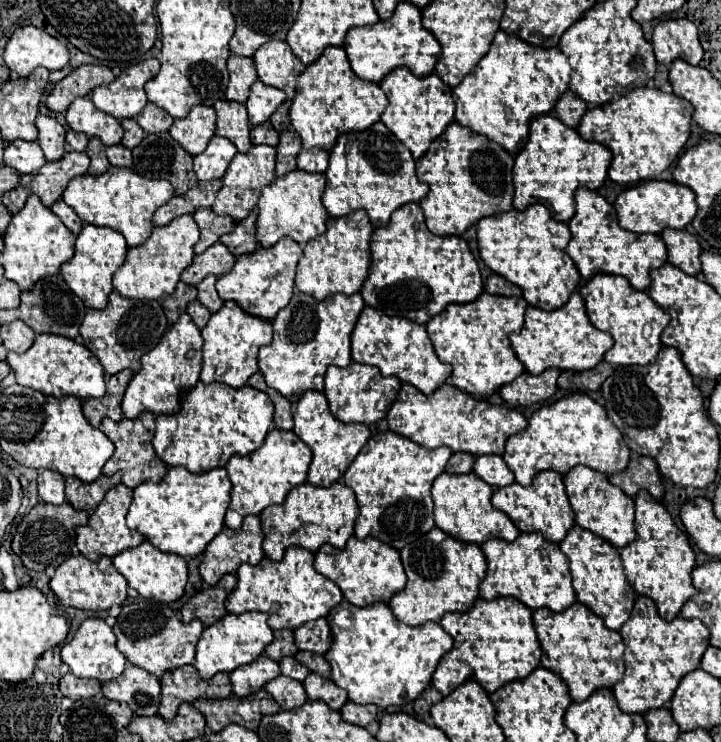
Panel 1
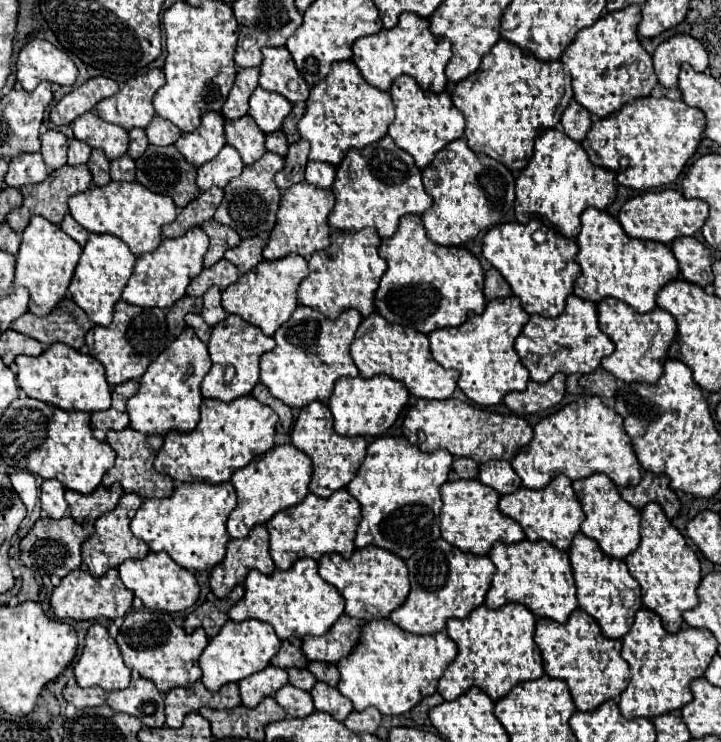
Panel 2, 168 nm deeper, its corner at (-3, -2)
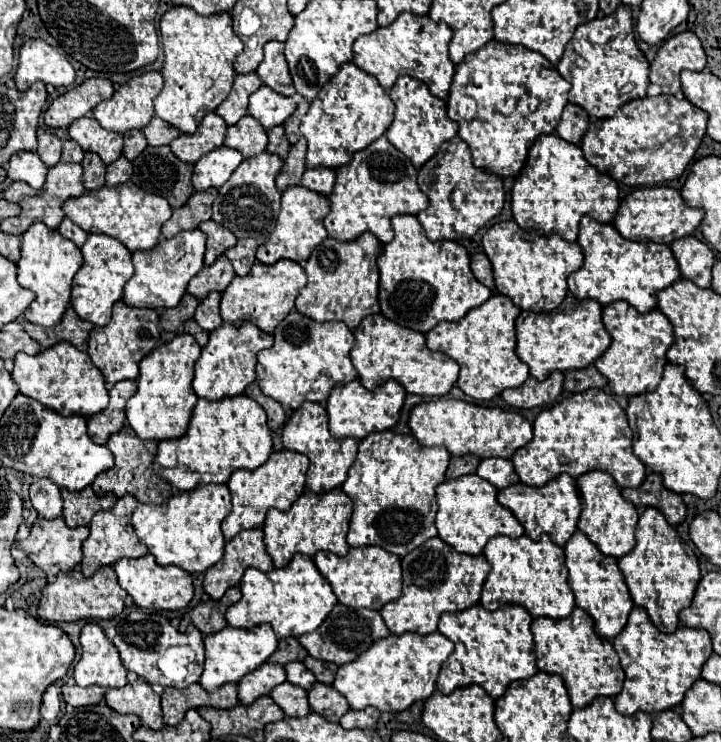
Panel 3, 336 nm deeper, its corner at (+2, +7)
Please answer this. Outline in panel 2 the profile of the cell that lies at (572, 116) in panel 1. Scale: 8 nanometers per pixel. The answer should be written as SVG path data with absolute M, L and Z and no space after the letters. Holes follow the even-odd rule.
M571 102L567 106L567 110L563 112L563 118L561 118L561 126L563 126L563 132L581 142L587 134L587 130L591 128L591 114L587 114L587 110L583 110L583 106L579 106L579 102Z

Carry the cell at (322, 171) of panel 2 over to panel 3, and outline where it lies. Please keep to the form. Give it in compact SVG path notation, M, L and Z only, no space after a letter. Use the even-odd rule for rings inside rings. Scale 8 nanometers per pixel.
M306 169L302 177L302 185L310 191L318 191L320 195L328 197L332 193L336 181L336 171L334 169Z

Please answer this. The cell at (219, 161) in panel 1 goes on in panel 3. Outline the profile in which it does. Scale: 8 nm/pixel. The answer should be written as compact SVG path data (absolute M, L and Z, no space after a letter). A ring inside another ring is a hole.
M224 145L206 153L194 165L194 175L192 175L194 191L222 187L234 173L234 169L242 163L242 159L244 159L242 153L236 153L236 149L230 149Z

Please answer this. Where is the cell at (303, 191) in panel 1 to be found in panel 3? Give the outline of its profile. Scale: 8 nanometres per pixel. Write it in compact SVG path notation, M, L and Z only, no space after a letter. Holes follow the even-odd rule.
M290 187L282 193L282 211L278 215L276 227L270 235L270 239L258 247L258 261L264 265L274 265L280 259L290 259L296 263L302 263L310 257L310 253L314 251L314 247L318 247L326 237L326 229L324 229L324 217L326 213L330 213L330 201L328 197L322 197L320 193L314 193L310 189L304 187Z

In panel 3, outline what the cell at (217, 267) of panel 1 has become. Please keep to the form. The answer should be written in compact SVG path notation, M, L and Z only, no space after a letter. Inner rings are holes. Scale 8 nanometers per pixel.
M222 255L218 257L218 261L210 267L204 267L188 285L188 293L194 295L198 301L202 301L208 293L218 291L222 293L230 281L234 279L234 269L230 265L230 261Z

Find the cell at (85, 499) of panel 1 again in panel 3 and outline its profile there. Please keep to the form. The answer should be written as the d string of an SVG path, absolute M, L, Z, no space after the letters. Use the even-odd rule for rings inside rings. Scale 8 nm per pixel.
M86 487L78 493L62 489L62 499L64 499L64 511L62 517L68 527L80 527L80 525L90 525L90 519L98 511L112 509L116 503L114 495L98 497L92 487Z

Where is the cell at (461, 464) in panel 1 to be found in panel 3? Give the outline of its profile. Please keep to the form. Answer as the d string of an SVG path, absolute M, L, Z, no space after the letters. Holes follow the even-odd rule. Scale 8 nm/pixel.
M474 455L452 457L452 459L450 459L450 465L448 465L448 471L446 471L446 477L448 477L448 479L458 479L458 477L462 477L462 475L476 473L478 463L480 463L480 459L474 457Z

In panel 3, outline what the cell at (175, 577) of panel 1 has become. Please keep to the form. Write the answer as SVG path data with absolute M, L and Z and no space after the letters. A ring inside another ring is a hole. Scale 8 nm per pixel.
M144 555L142 559L120 559L114 565L114 571L118 575L120 587L128 591L128 595L134 599L136 607L140 609L178 611L178 609L184 609L192 601L194 589L192 589L190 575L174 565L168 565L168 567L156 565L152 555Z

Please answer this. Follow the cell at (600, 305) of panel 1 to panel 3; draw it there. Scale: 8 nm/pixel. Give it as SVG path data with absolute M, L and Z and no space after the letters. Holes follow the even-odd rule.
M614 301L604 307L602 319L604 319L604 327L612 335L612 345L594 365L608 379L612 393L618 397L632 397L654 391L662 377L664 365L668 363L666 351L674 341L672 339L674 333L668 317L662 315L658 309L640 315L626 301Z

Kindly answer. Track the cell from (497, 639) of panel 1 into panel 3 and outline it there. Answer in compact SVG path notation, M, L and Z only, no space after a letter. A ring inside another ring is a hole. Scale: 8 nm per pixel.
M474 605L458 613L444 613L438 631L454 643L454 653L442 665L436 689L448 695L460 687L480 685L492 699L498 699L512 681L532 677L538 667L530 623L530 613L520 605L506 605L496 611L486 611L482 605Z

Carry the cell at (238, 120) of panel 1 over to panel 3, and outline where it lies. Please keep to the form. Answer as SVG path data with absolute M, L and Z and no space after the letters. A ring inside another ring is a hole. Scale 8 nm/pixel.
M246 115L236 125L228 127L224 145L240 151L244 157L254 157L266 151L268 135L266 135L266 129L262 129L262 125L254 117Z

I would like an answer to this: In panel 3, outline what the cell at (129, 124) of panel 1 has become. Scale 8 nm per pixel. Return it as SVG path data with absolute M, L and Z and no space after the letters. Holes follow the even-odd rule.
M132 129L130 133L124 133L124 157L128 161L134 161L144 149L146 149L146 137L142 131Z

